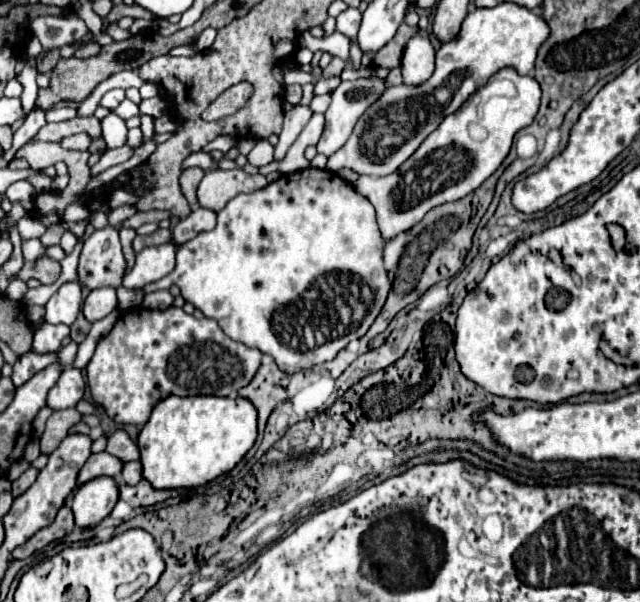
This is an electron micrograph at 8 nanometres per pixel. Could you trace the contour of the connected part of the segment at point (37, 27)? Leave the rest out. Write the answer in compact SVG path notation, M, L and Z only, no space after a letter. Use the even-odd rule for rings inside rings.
M39 16L29 22L29 32L39 38L43 48L61 48L73 44L87 34L87 26L79 16Z

